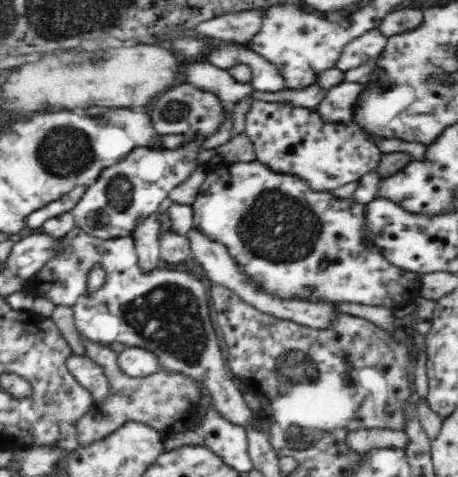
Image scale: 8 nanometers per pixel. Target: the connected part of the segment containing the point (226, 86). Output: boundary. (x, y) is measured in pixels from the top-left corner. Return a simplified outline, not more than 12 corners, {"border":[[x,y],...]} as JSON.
{"border":[[187,62],[184,83],[211,91],[225,111],[254,92],[227,70]]}

